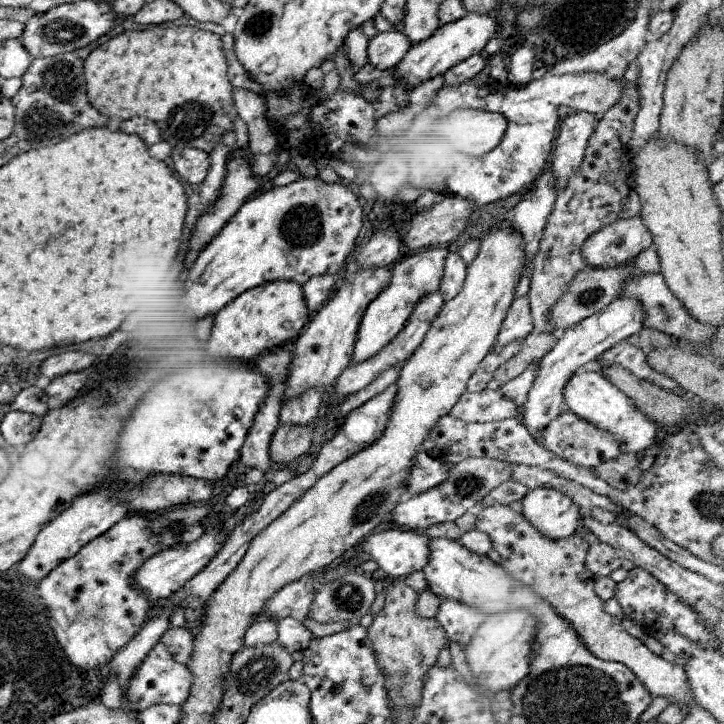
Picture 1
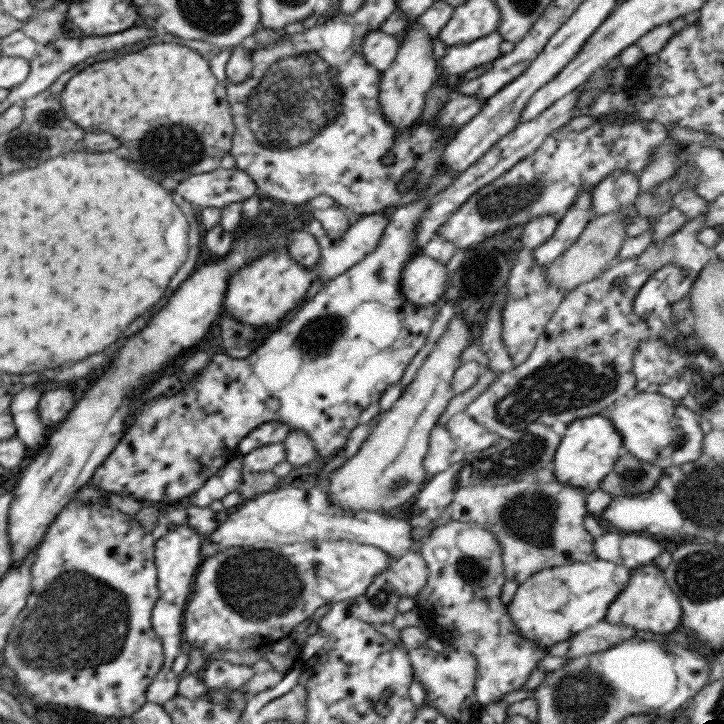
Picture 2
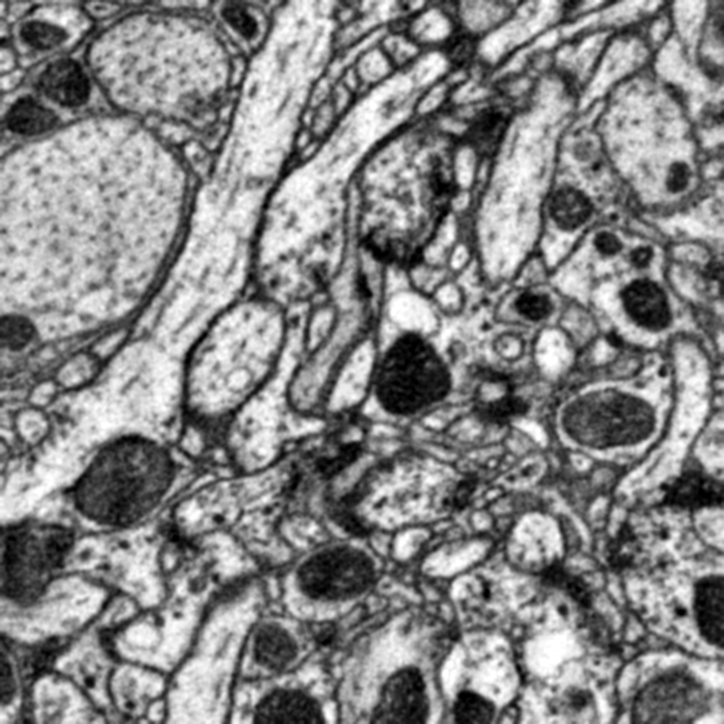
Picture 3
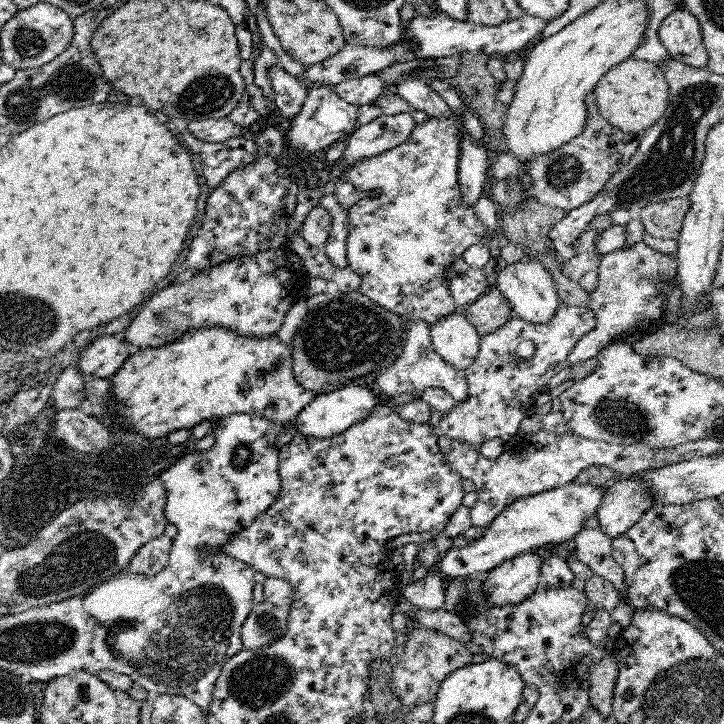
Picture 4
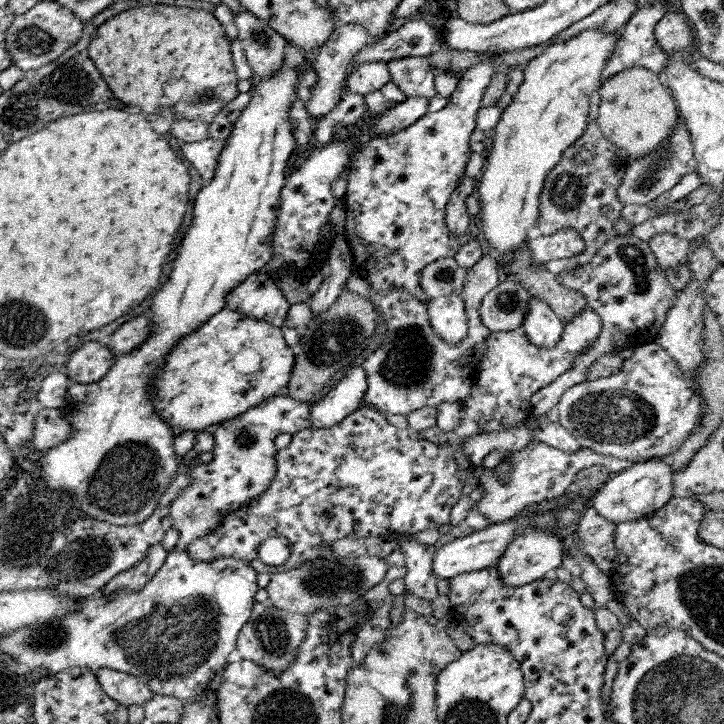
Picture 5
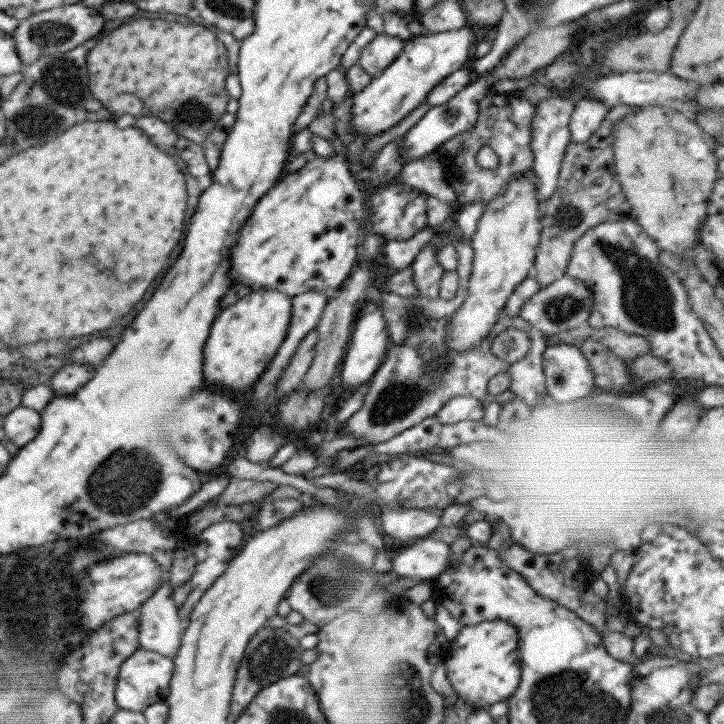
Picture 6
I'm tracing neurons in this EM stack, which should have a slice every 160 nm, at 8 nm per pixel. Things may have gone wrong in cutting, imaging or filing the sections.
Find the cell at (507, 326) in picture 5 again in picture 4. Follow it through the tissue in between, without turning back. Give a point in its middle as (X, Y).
(492, 311)

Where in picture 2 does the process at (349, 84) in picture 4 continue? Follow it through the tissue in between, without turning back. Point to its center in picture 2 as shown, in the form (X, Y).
(379, 50)

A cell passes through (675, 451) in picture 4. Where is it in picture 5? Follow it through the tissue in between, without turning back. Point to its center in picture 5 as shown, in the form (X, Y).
(540, 475)

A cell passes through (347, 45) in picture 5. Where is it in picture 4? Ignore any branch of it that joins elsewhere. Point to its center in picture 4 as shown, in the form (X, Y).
(324, 119)

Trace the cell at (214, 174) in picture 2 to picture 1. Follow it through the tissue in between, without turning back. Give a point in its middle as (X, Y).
(193, 166)

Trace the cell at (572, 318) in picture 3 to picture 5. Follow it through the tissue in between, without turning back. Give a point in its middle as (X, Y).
(564, 302)

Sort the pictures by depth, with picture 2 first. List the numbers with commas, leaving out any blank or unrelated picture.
2, 1, 6, 3, 5, 4

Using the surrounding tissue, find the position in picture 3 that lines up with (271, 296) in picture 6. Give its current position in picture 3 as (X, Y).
(271, 296)

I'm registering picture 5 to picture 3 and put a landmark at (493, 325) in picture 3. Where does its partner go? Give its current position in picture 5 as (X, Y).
(493, 325)

